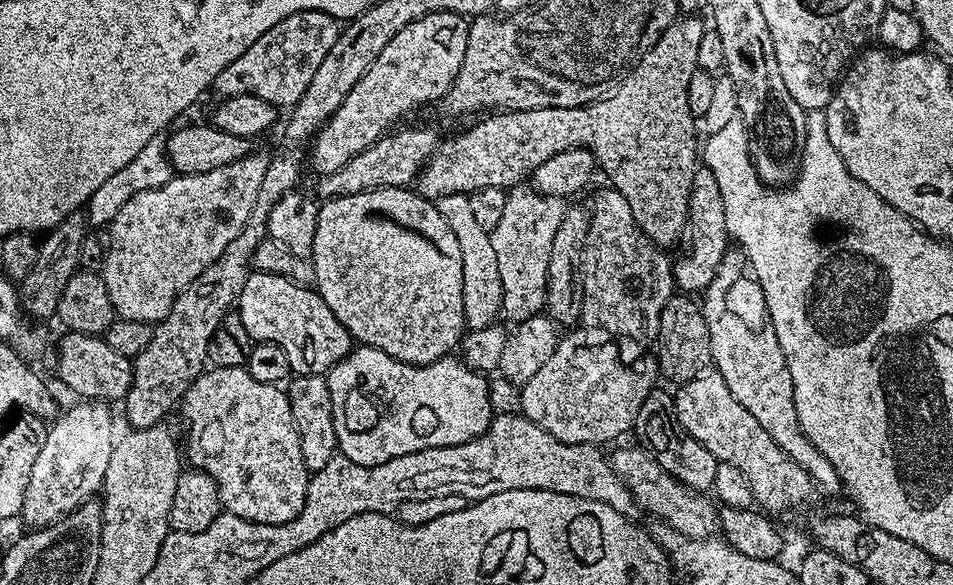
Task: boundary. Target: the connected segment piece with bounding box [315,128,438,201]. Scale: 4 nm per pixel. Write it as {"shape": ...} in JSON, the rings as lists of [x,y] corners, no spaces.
{"shape":[[[406,128],[402,132],[394,132],[381,135],[369,148],[350,158],[346,166],[320,176],[317,179],[315,195],[325,201],[339,196],[369,192],[375,188],[403,188],[411,185],[436,149],[438,136],[428,128]]]}

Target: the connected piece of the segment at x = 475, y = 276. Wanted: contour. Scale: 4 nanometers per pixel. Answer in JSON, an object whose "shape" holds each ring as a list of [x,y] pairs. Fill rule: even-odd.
{"shape":[[[463,192],[443,196],[435,201],[436,208],[446,218],[454,238],[458,238],[458,250],[462,254],[462,302],[464,303],[464,323],[471,331],[491,328],[501,319],[504,307],[502,273],[498,271],[498,257],[494,255],[494,242],[482,226],[478,226],[470,211],[470,202]]]}

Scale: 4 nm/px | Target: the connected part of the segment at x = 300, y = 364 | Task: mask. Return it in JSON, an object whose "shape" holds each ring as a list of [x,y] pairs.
{"shape":[[[253,271],[246,286],[242,286],[240,291],[238,311],[242,326],[246,326],[246,334],[250,334],[253,341],[282,346],[286,358],[290,358],[290,366],[296,376],[324,376],[328,369],[349,355],[354,347],[352,335],[345,330],[342,322],[338,322],[338,318],[334,318],[334,310],[326,306],[319,292],[311,288],[300,288],[278,274]]]}

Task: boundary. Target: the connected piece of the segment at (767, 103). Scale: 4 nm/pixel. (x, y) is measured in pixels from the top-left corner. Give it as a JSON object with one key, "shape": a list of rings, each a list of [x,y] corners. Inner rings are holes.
{"shape":[[[764,92],[760,108],[744,120],[750,133],[748,150],[752,154],[752,167],[757,180],[777,190],[795,181],[800,164],[808,147],[808,112],[792,96],[776,96],[776,92]]]}

